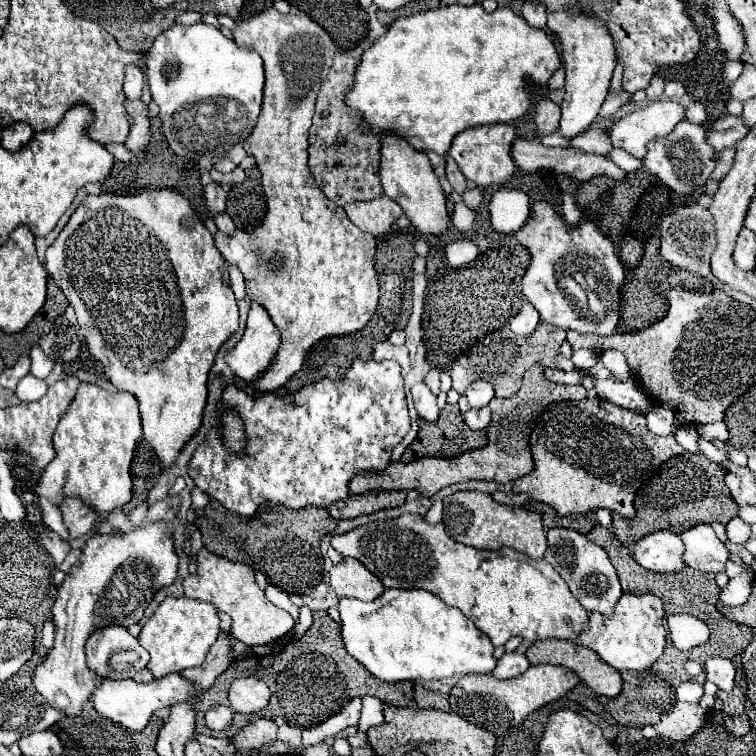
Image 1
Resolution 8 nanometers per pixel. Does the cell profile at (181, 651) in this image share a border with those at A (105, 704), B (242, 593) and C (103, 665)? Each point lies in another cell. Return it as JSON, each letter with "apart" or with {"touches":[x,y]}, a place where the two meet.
{"A":{"touches":[167,674]},"B":{"touches":[202,600]},"C":{"touches":[145,649]}}

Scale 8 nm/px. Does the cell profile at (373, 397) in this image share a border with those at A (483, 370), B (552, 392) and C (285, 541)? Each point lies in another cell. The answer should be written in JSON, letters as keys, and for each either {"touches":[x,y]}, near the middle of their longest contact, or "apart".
{"A":"apart","B":{"touches":[365,472]},"C":{"touches":[262,503]}}

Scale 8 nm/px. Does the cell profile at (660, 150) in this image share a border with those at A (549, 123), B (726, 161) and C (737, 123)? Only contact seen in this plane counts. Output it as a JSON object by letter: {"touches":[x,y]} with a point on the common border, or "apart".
{"A":"apart","B":{"touches":[714,165]},"C":{"touches":[708,143]}}

